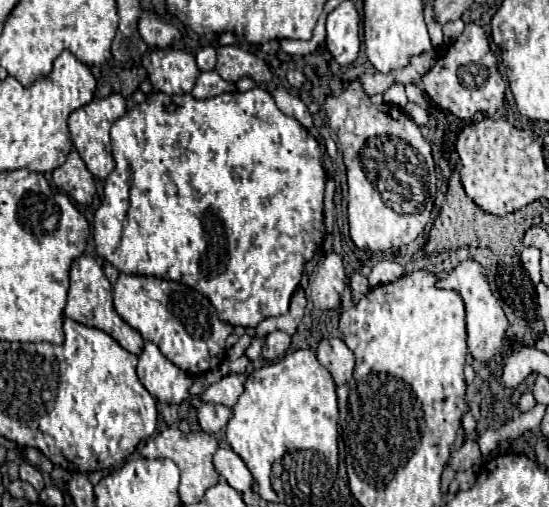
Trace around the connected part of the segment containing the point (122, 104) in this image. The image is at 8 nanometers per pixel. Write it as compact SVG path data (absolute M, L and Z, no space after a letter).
M110 94L108 98L102 100L92 100L90 104L74 110L68 118L68 130L72 136L72 142L80 154L80 158L86 162L88 170L104 180L112 170L114 170L114 158L112 158L112 144L110 144L110 126L112 122L116 122L118 118L122 118L126 114L126 100L120 94Z

